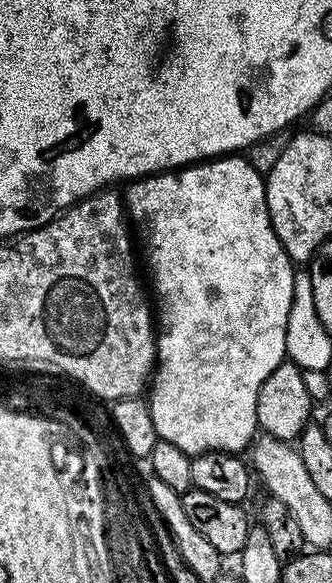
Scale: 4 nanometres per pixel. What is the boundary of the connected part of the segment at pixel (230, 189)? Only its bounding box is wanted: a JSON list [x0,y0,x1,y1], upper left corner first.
[124,153,296,456]

